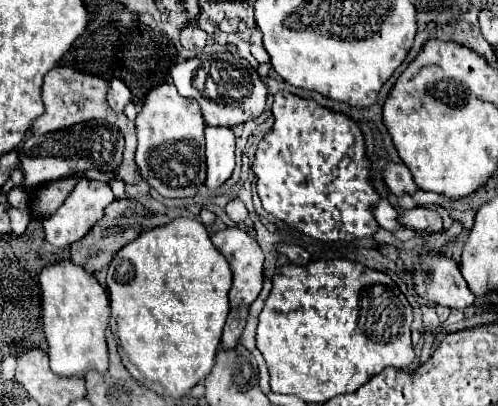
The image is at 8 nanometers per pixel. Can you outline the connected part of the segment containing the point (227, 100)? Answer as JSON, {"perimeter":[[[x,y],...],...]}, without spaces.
{"perimeter":[[[219,52],[211,56],[195,56],[181,64],[175,64],[169,72],[179,94],[195,98],[201,106],[205,124],[209,126],[235,126],[261,116],[265,110],[267,86],[259,78],[257,70],[245,60],[231,52]]]}

